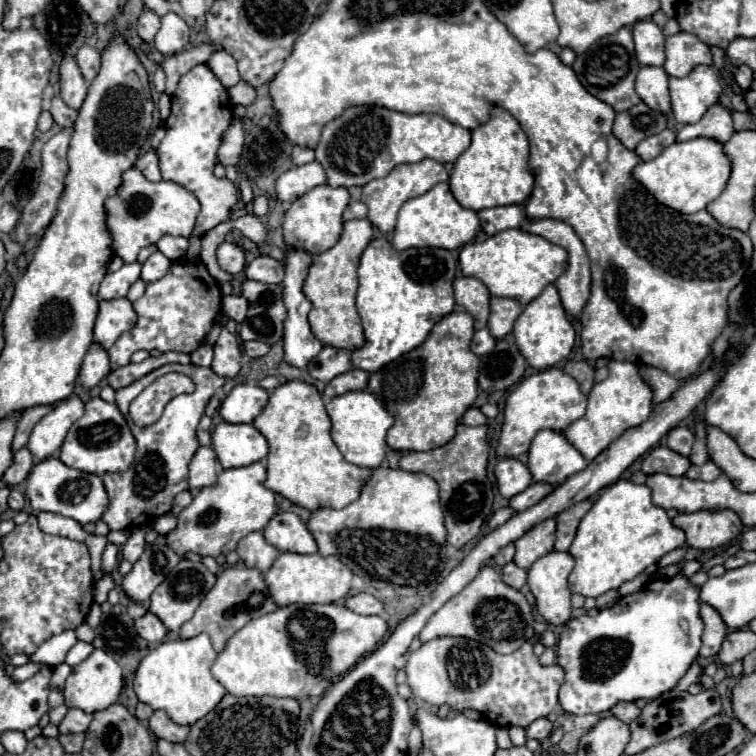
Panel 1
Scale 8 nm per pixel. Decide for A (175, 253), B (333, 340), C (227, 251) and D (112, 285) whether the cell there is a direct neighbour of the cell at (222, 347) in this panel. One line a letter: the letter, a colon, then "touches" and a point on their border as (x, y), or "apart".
A: apart
B: apart
C: apart
D: apart

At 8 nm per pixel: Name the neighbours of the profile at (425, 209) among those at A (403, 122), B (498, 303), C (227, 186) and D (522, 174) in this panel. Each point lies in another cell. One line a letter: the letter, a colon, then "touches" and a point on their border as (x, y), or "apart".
A: apart
B: apart
C: apart
D: touches (457, 200)

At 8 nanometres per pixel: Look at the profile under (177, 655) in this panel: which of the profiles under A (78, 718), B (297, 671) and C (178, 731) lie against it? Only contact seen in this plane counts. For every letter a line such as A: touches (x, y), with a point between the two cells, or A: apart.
A: apart
B: touches (215, 677)
C: touches (171, 718)

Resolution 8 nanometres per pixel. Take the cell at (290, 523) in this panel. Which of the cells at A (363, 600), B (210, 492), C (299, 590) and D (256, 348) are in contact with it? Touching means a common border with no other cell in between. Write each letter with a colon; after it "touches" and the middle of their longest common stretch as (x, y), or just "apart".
A: apart
B: touches (269, 520)
C: touches (298, 552)
D: apart

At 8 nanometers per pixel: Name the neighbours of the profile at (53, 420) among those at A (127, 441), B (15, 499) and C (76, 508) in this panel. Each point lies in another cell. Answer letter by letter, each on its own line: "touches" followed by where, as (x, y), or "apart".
A: touches (71, 426)
B: apart
C: touches (46, 458)

